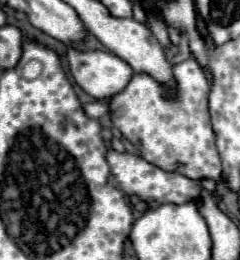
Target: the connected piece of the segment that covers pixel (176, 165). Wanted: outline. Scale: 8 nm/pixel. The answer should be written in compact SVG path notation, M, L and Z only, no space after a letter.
M189 57L173 63L173 77L173 97L167 97L163 83L147 73L135 73L129 85L109 101L111 121L121 135L139 149L145 161L165 171L177 171L189 179L219 179L221 161L209 119L209 81L205 71Z

